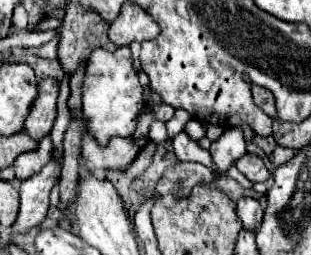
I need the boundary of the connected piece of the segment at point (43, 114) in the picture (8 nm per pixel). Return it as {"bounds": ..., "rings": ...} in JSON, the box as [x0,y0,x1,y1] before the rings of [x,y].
{"bounds":[22,79,58,141],"rings":[[[46,79],[38,85],[38,97],[32,103],[32,109],[22,129],[34,141],[40,141],[44,135],[50,133],[56,117],[56,97],[58,97],[58,85],[52,79]]]}

